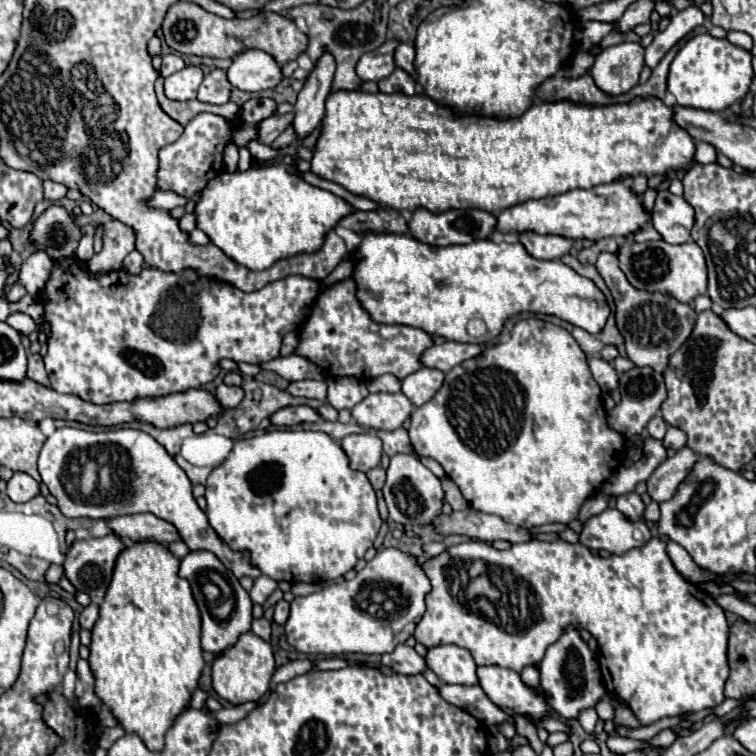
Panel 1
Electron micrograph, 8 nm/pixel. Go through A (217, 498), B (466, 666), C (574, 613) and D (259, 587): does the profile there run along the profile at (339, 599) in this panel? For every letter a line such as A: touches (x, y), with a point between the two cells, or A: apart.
A: touches (335, 580)
B: apart
C: touches (424, 597)
D: apart

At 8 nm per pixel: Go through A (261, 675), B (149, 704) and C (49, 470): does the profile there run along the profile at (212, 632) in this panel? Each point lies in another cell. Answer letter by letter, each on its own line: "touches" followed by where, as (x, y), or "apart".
A: touches (234, 641)
B: touches (194, 600)
C: touches (219, 559)

